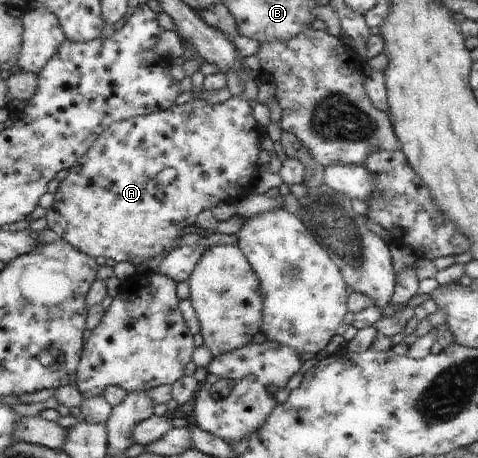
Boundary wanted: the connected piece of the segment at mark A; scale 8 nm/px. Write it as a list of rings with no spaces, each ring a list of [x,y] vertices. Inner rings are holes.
[[[243,96],[218,105],[195,98],[169,110],[112,124],[59,183],[54,208],[45,215],[47,228],[95,258],[104,256],[141,266],[152,258],[167,256],[189,234],[187,226],[196,225],[197,214],[215,208],[227,196],[239,196],[239,190],[249,186],[253,174],[259,174],[259,152],[266,158],[266,138],[264,132],[259,132],[250,104]],[[167,168],[175,168],[177,176],[167,186],[159,186],[157,176]]]

